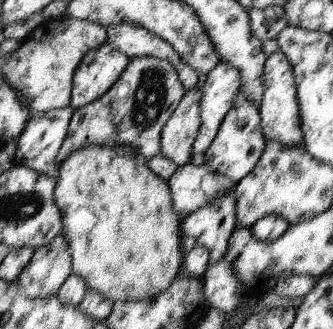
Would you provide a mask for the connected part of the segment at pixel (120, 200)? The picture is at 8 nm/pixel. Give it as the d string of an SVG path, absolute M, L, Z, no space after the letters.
M88 146L79 149L70 156L64 163L61 163L60 175L56 178L56 203L60 205L63 214L63 225L61 234L71 245L71 257L73 273L83 278L86 287L93 292L98 292L107 300L114 303L124 304L126 301L141 302L142 300L152 299L160 293L163 293L172 285L176 279L180 267L182 267L182 251L180 251L180 217L175 209L172 209L171 189L162 177L159 177L151 167L148 166L147 160L143 155L138 154L128 146Z

